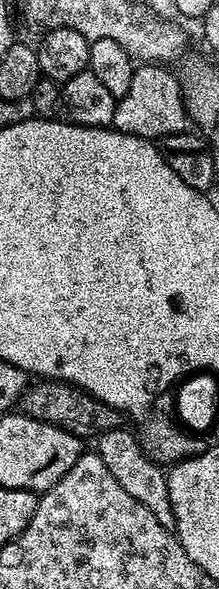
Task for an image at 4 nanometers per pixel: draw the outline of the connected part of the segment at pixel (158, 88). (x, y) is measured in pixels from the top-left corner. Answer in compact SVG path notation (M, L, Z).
M142 63L137 66L126 95L117 98L111 124L113 128L120 133L132 134L151 141L181 133L187 128L188 116L181 80L167 69L167 66L160 63Z

